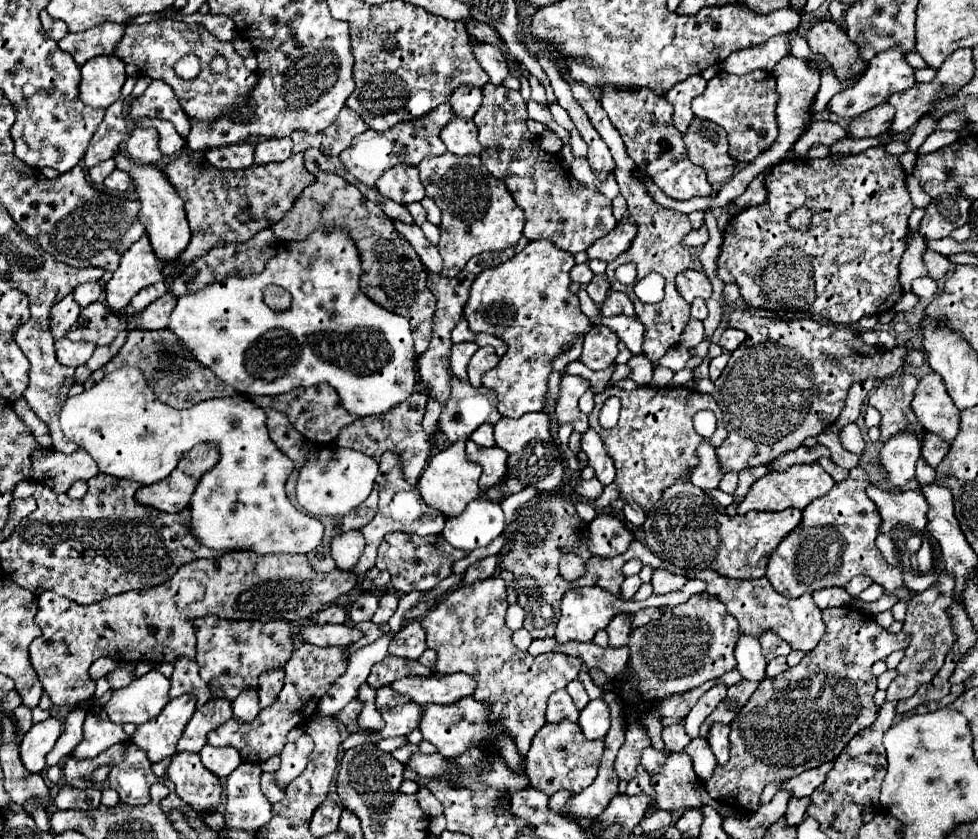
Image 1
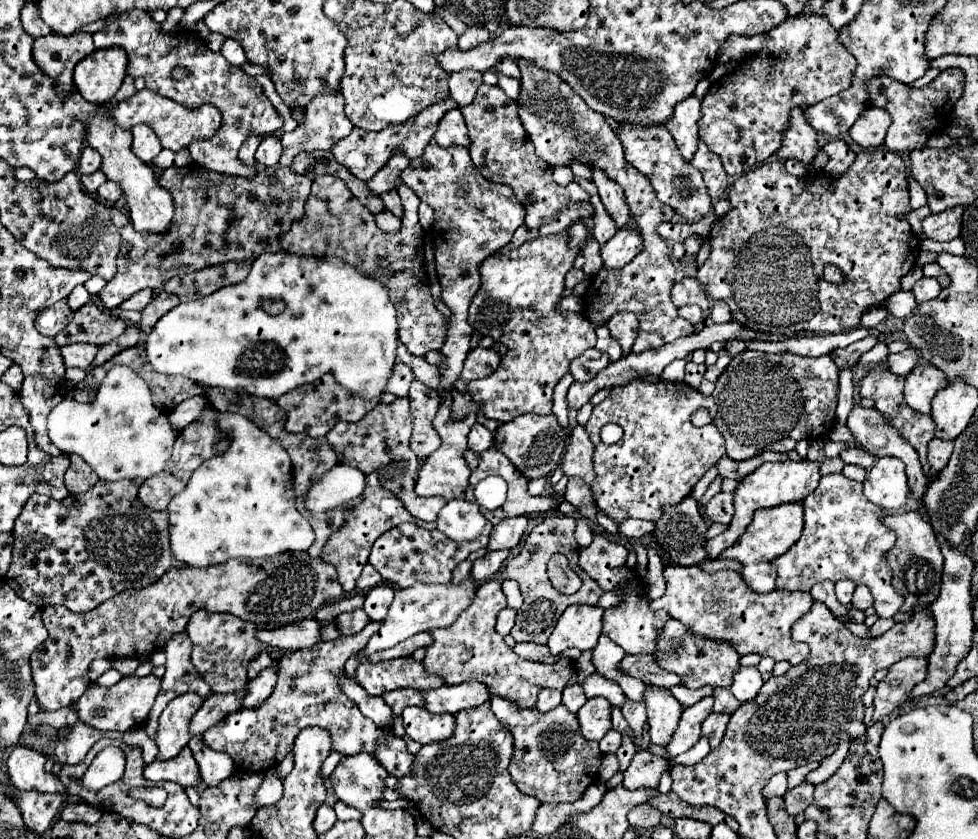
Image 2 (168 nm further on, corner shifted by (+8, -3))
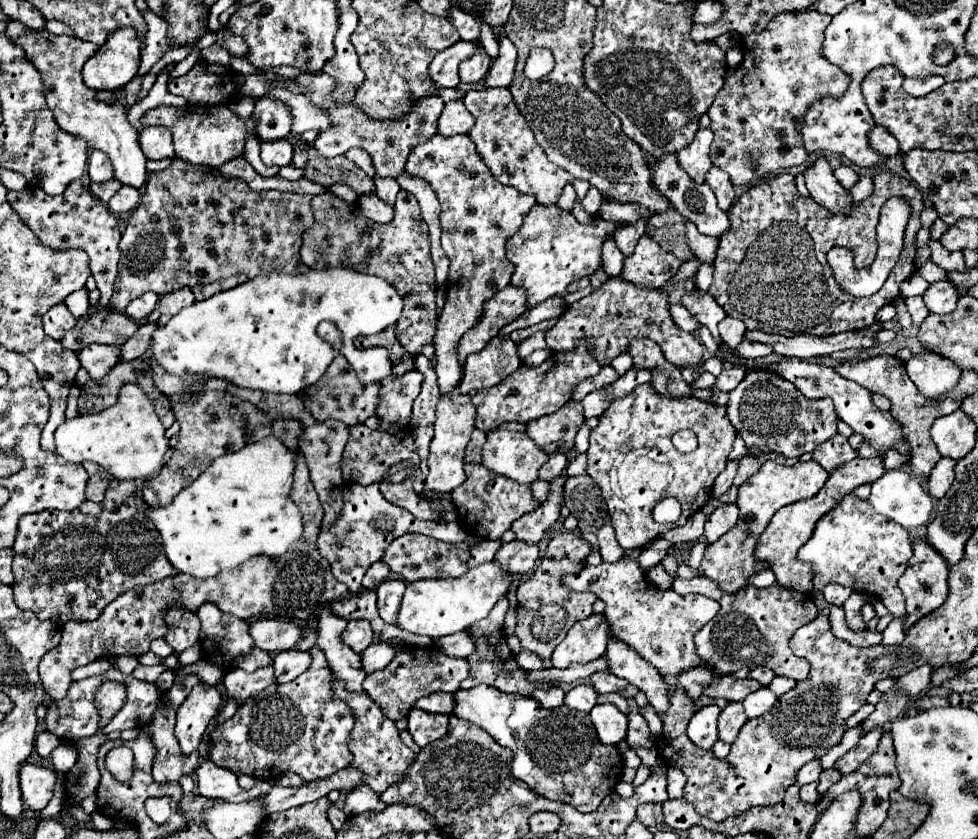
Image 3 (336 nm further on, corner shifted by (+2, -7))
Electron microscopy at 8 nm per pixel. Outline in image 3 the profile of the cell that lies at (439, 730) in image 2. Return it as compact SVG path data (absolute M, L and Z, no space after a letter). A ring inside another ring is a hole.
M412 708L408 714L408 732L414 738L414 742L420 748L424 748L448 732L448 716Z

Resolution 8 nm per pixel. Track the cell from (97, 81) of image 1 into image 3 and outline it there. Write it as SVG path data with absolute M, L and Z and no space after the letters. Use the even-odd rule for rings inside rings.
M134 28L114 30L98 52L84 64L84 84L94 90L126 86L138 72L140 42Z

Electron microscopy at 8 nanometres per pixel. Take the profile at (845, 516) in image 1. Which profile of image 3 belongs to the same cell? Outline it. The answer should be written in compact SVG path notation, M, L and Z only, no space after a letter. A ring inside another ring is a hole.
M848 494L816 524L812 538L800 548L798 558L814 566L814 590L822 590L828 582L848 586L854 592L880 598L890 614L898 618L906 614L898 578L904 574L912 554L914 550L908 530L878 514L868 500L860 500L854 494Z

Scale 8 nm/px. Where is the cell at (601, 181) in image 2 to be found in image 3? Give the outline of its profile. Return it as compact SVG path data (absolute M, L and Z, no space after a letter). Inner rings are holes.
M642 220L636 224L626 224L616 230L614 242L624 256L630 256L634 252L634 246L638 244L638 238L642 238L644 232L646 232L646 222L642 222Z

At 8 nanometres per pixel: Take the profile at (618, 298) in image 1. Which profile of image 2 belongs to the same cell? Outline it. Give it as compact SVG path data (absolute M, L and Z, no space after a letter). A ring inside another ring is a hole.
M620 312L616 316L612 316L606 322L610 334L620 342L624 356L628 356L632 352L632 344L636 340L636 332L638 332L638 320L634 318L632 312Z

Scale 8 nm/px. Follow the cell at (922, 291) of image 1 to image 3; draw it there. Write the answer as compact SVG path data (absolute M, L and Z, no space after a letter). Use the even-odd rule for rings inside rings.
M948 282L932 284L924 294L924 302L926 302L928 310L934 314L954 312L958 298L960 298L960 294L956 294L956 290L952 290L952 286Z

